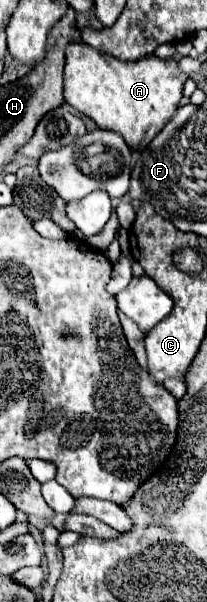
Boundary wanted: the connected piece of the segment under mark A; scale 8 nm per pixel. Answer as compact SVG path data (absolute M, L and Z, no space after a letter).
M74 42L66 46L66 68L64 68L64 100L80 110L82 114L90 116L98 128L102 130L114 130L120 132L126 140L128 146L138 148L142 144L150 144L152 138L164 128L164 124L174 116L178 110L178 102L182 100L182 86L186 82L186 74L180 72L178 62L174 58L162 60L154 54L136 60L136 62L122 62L114 56L106 56L104 52L98 52L96 48L84 44L84 42Z

